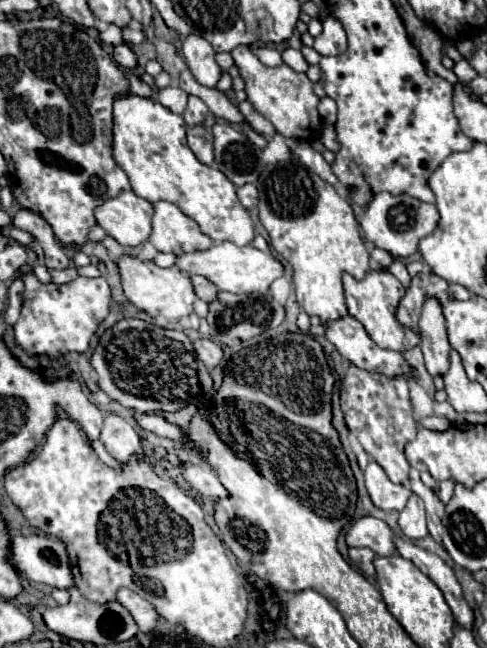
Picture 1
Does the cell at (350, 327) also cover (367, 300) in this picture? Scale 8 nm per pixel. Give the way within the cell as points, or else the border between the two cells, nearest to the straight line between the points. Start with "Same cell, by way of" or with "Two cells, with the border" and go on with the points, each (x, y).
Two cells, with the border (348, 315), (353, 316), (364, 325), (368, 336), (378, 346), (402, 353)

